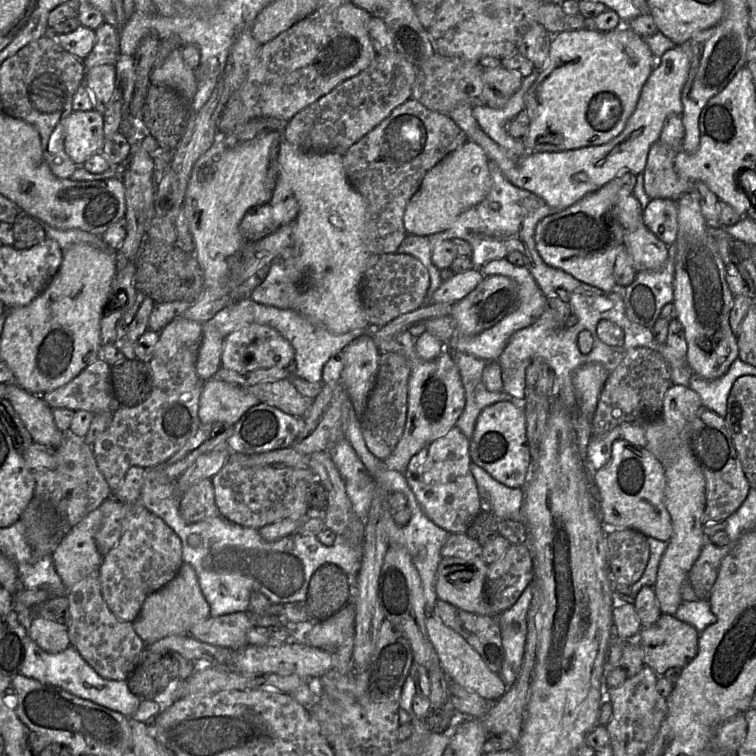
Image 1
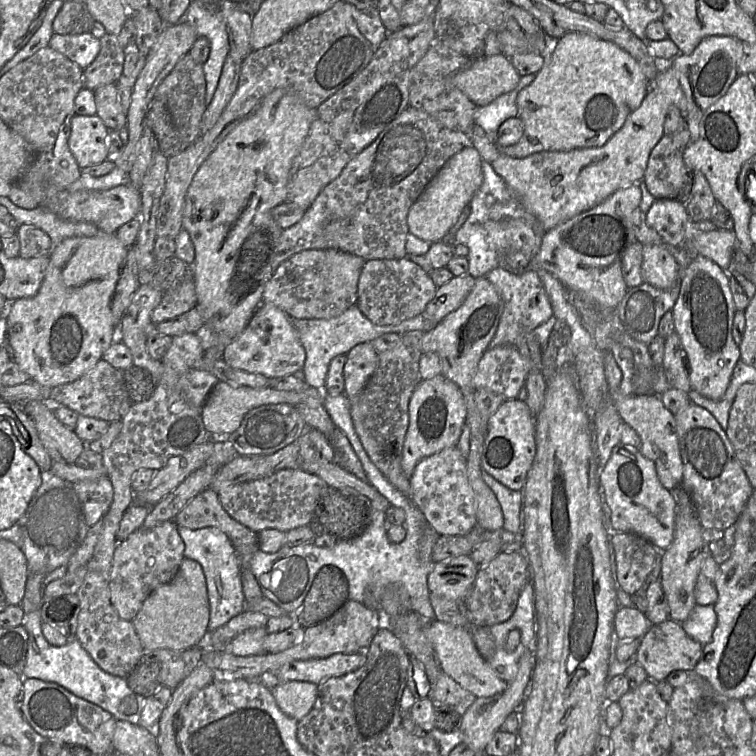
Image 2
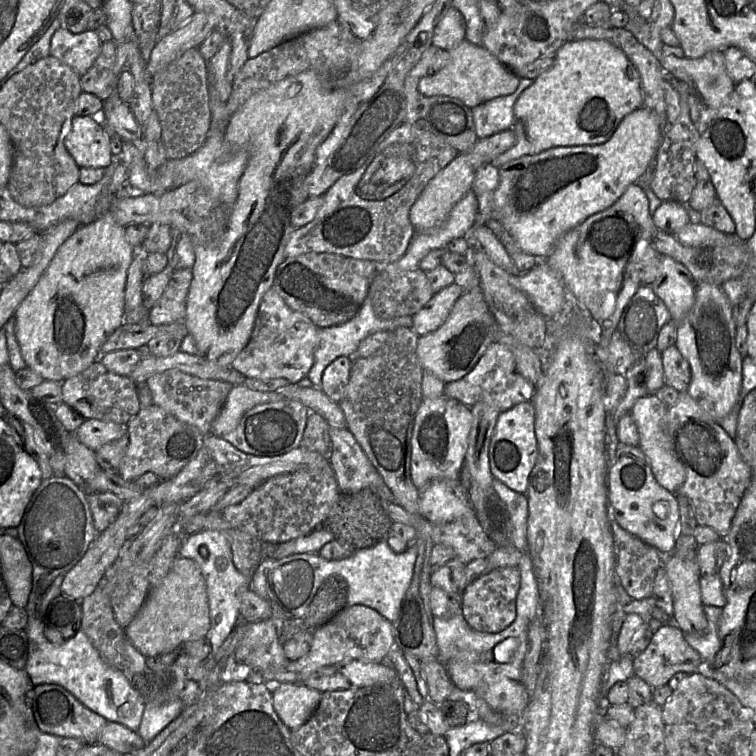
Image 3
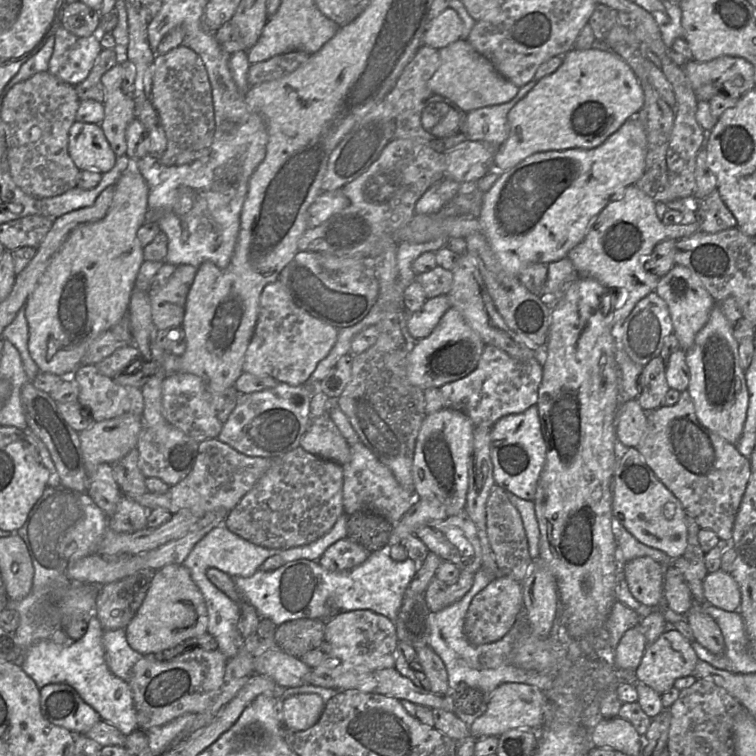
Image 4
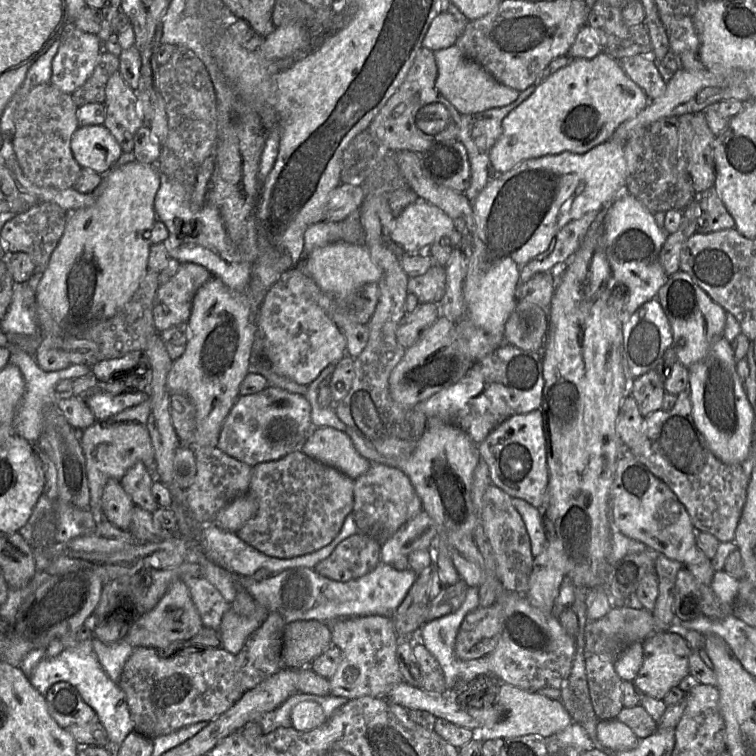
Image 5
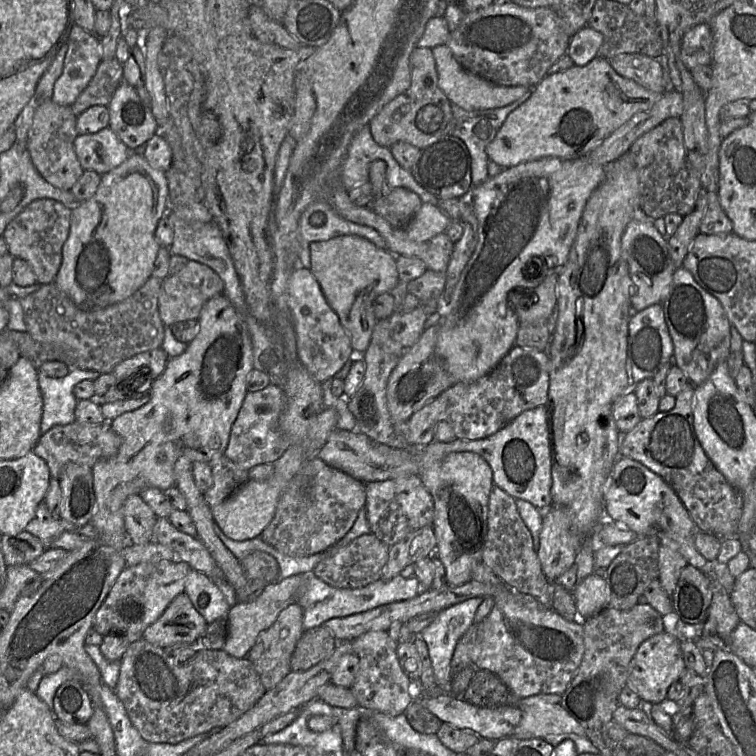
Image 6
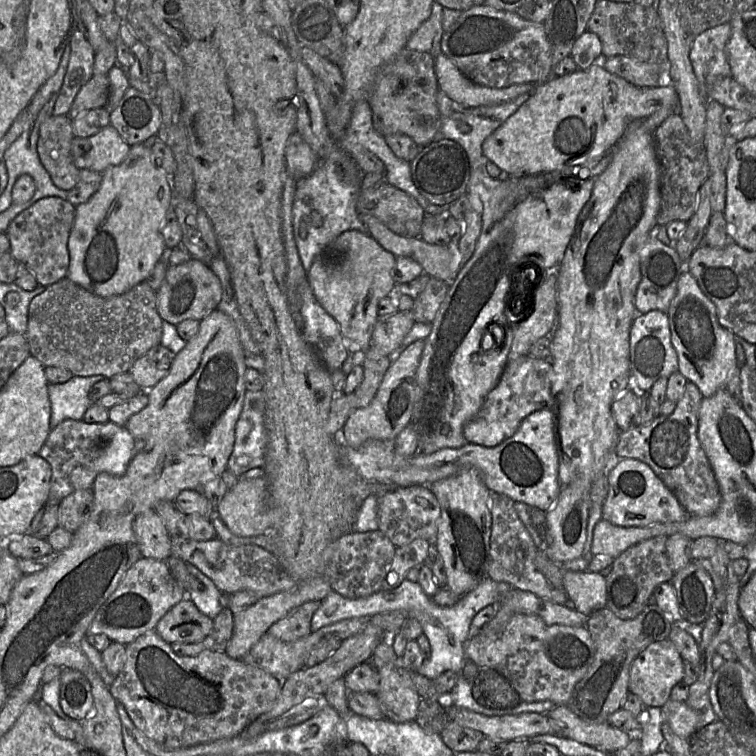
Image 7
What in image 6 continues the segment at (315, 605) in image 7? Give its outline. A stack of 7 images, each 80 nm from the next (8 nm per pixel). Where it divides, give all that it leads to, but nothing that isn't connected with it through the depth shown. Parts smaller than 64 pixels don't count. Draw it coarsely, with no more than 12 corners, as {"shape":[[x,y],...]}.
{"shape":[[295,603],[262,631],[247,659],[266,690],[290,671],[305,628]]}

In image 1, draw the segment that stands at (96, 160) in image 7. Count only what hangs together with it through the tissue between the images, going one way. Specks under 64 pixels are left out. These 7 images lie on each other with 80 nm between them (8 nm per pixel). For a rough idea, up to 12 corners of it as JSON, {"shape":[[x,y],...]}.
{"shape":[[73,111],[64,120],[64,148],[82,166],[101,153],[103,116]]}

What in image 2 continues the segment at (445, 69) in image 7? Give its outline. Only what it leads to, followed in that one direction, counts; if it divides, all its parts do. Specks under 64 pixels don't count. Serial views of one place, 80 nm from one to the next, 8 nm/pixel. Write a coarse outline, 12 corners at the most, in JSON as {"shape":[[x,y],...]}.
{"shape":[[502,53],[471,58],[451,83],[476,106],[516,88]]}

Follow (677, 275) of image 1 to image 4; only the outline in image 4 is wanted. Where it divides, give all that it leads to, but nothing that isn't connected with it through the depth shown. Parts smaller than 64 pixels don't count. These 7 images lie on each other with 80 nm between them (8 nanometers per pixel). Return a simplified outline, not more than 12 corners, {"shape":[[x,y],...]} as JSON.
{"shape":[[718,303],[685,352],[698,420],[737,445],[749,407]]}

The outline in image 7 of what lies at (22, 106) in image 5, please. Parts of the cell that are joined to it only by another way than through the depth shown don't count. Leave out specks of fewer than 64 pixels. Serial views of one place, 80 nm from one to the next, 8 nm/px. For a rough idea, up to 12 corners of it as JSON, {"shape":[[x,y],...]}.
{"shape":[[51,115],[41,124],[39,159],[66,191],[80,173],[71,156],[72,119]]}

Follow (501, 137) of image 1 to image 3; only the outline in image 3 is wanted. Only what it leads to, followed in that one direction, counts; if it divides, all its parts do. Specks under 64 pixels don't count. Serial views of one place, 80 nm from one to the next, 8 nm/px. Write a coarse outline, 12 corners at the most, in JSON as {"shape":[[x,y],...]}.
{"shape":[[533,81],[512,94],[472,108],[479,139],[512,128],[514,103]]}

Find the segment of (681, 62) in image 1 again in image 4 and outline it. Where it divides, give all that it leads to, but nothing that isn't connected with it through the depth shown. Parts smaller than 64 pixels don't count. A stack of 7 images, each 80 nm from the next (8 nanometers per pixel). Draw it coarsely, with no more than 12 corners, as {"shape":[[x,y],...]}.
{"shape":[[636,117],[499,174],[478,218],[500,268],[565,258],[645,169]]}

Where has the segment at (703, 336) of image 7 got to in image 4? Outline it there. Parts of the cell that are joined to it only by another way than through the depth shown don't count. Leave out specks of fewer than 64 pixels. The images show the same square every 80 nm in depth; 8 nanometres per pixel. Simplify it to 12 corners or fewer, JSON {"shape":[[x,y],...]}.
{"shape":[[675,264],[655,292],[680,349],[692,348],[716,301]]}

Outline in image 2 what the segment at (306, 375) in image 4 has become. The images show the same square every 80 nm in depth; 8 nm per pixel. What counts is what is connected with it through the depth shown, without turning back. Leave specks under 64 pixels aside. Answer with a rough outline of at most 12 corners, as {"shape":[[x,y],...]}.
{"shape":[[259,305],[222,349],[231,368],[268,378],[301,371],[291,317]]}

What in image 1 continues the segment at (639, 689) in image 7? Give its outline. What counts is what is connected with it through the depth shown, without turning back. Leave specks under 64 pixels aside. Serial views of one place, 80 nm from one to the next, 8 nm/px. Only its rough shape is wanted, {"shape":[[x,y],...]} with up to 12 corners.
{"shape":[[662,614],[635,639],[663,676],[698,653],[700,632]]}

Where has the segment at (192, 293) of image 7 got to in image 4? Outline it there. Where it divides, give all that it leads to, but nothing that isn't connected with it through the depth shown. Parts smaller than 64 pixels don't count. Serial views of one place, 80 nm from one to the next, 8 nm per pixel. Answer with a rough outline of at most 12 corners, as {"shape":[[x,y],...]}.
{"shape":[[183,264],[150,293],[157,330],[182,326],[198,267]]}

